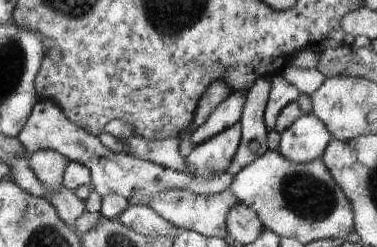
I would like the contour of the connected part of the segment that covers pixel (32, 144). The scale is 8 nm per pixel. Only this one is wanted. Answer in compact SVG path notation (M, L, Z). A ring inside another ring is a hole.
M47 100L36 102L30 117L16 138L28 154L38 150L54 150L67 160L84 165L91 173L93 190L102 198L108 194L116 194L132 203L138 200L139 195L151 198L168 190L186 190L197 196L216 195L228 190L234 179L234 176L228 173L213 178L199 178L140 160L131 154L113 154L100 143L96 136L82 131L63 114L56 104Z

